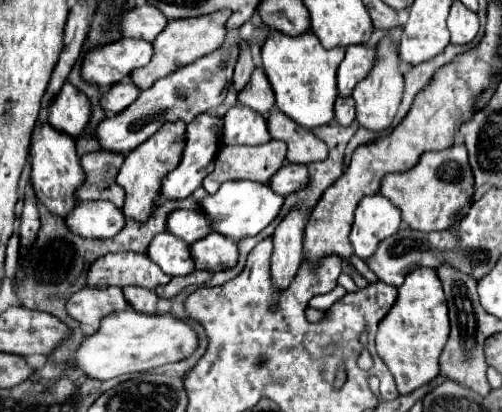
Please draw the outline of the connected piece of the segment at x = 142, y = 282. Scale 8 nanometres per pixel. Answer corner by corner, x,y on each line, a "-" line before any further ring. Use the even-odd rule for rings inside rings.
109,253
95,263
87,271
87,287
103,289
109,285
125,287
139,285
145,289
155,289
159,285
167,285
171,275
163,273
159,265
147,259
145,253

